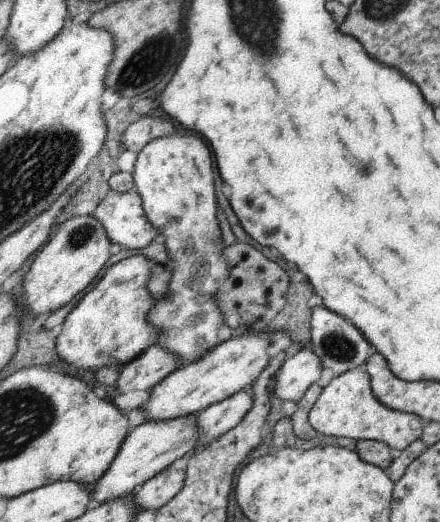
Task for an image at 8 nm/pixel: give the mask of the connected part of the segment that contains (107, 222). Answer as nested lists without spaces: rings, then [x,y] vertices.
[[[135,189],[114,196],[107,195],[88,211],[102,223],[107,238],[119,249],[140,250],[151,245],[159,236],[159,229],[155,229],[146,217],[142,198]]]

